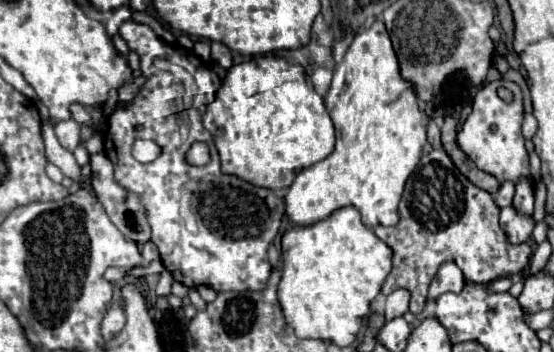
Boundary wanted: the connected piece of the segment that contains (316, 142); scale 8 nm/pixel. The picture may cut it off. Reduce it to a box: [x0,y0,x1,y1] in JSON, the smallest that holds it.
[204,55,334,191]

